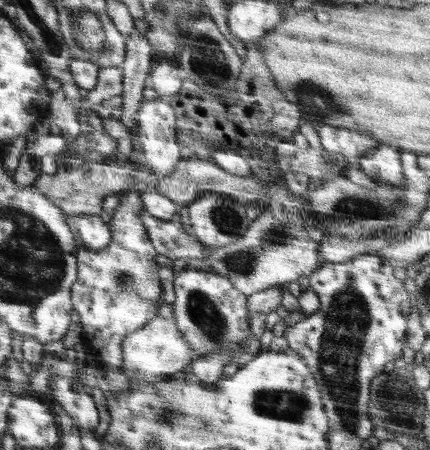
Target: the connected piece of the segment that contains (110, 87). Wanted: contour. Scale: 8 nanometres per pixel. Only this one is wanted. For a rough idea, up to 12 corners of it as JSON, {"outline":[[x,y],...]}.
{"outline":[[101,68],[99,82],[81,98],[82,108],[97,108],[122,95],[123,72]]}

